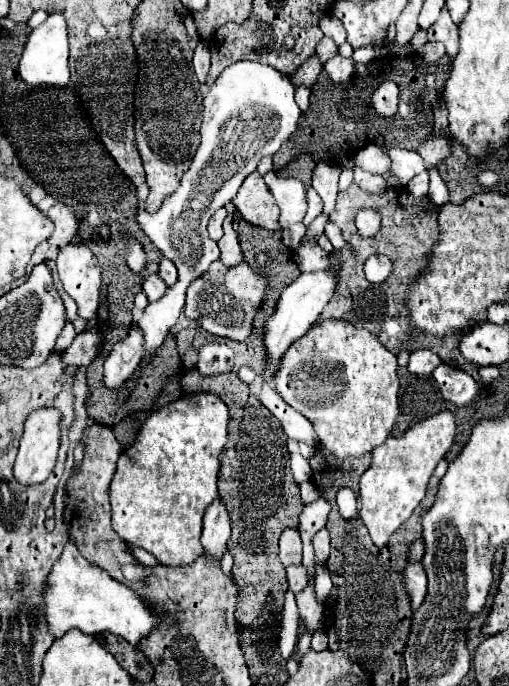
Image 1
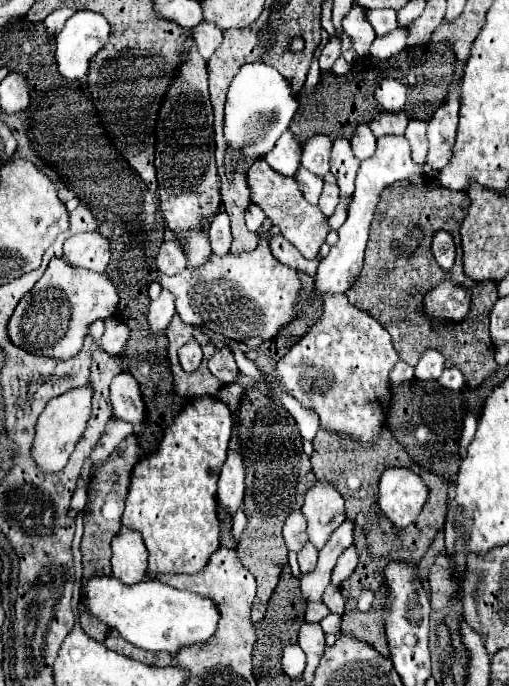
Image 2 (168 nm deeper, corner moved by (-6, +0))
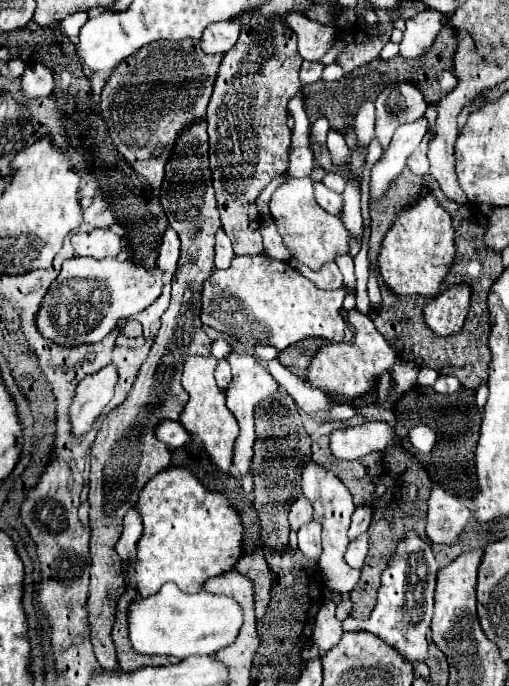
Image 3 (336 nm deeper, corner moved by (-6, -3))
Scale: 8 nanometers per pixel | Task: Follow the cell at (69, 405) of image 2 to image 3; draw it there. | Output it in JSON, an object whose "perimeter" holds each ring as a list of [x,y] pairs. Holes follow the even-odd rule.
{"perimeter":[[[109,363],[107,367],[99,369],[93,375],[87,375],[79,383],[71,405],[71,423],[73,423],[75,435],[83,435],[91,429],[93,421],[101,415],[101,411],[111,401],[117,379],[119,379],[117,367]]]}

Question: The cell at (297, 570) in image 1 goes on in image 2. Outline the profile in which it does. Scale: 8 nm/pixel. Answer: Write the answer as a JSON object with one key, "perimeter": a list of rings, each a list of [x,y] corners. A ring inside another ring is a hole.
{"perimeter":[[[305,544],[303,550],[299,552],[299,566],[301,566],[301,574],[307,574],[315,568],[317,564],[317,548],[313,548],[313,544]]]}

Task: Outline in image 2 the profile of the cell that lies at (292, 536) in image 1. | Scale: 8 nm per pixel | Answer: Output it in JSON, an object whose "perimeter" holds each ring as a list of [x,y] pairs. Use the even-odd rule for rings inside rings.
{"perimeter":[[[295,512],[295,514],[291,514],[285,520],[283,538],[285,538],[285,544],[287,544],[287,548],[291,552],[299,552],[305,546],[305,542],[307,542],[305,528],[307,528],[307,522],[305,522],[305,518],[303,518],[301,512]]]}

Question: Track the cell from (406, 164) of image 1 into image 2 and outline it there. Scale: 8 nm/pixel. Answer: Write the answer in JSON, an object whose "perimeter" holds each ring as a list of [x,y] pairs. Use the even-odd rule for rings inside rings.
{"perimeter":[[[381,136],[377,140],[377,152],[361,162],[359,174],[355,178],[355,192],[353,192],[353,202],[349,206],[349,216],[345,224],[339,228],[339,242],[329,250],[327,258],[321,260],[319,270],[315,274],[315,296],[325,296],[325,294],[343,294],[353,286],[357,276],[361,274],[363,266],[363,252],[369,236],[369,224],[375,218],[375,204],[381,194],[381,190],[397,180],[409,180],[411,176],[419,176],[423,170],[413,162],[409,144],[403,136]]]}

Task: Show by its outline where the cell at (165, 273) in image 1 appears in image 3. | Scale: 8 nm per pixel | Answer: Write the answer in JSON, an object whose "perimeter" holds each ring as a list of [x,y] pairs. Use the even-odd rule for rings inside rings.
{"perimeter":[[[167,227],[163,235],[163,243],[159,247],[157,265],[163,269],[163,273],[173,275],[177,269],[177,259],[179,259],[179,239],[177,239],[177,233],[171,227]]]}

